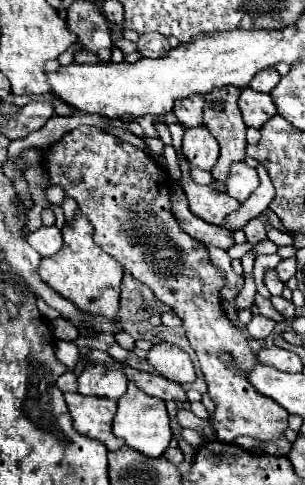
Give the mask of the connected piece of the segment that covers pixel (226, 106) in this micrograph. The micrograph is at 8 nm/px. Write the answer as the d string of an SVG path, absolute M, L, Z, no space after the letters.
M226 85L226 87L220 87L220 89L214 89L212 93L206 95L206 105L204 105L204 125L206 129L218 139L220 143L220 157L218 157L218 163L214 165L212 169L212 175L214 179L220 183L220 185L226 185L228 181L228 169L232 163L240 163L244 161L246 153L246 125L242 121L242 113L238 109L238 95L240 95L240 89L238 87L232 87L232 85Z

